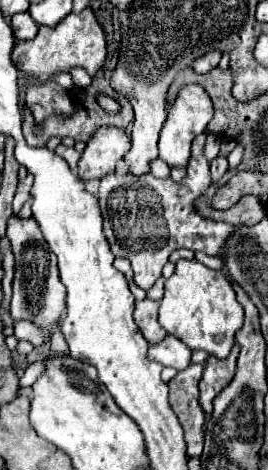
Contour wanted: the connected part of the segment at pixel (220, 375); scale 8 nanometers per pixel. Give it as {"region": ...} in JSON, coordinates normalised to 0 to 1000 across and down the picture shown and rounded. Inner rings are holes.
{"region":[[[869,736],[862,753],[847,766],[817,766],[802,757],[780,757],[772,774],[765,774],[765,791],[757,804],[743,813],[743,855],[765,872],[772,885],[787,885],[787,868],[795,868],[795,847],[869,809],[877,800],[877,774],[884,774],[884,757],[892,757],[892,736]]]}

